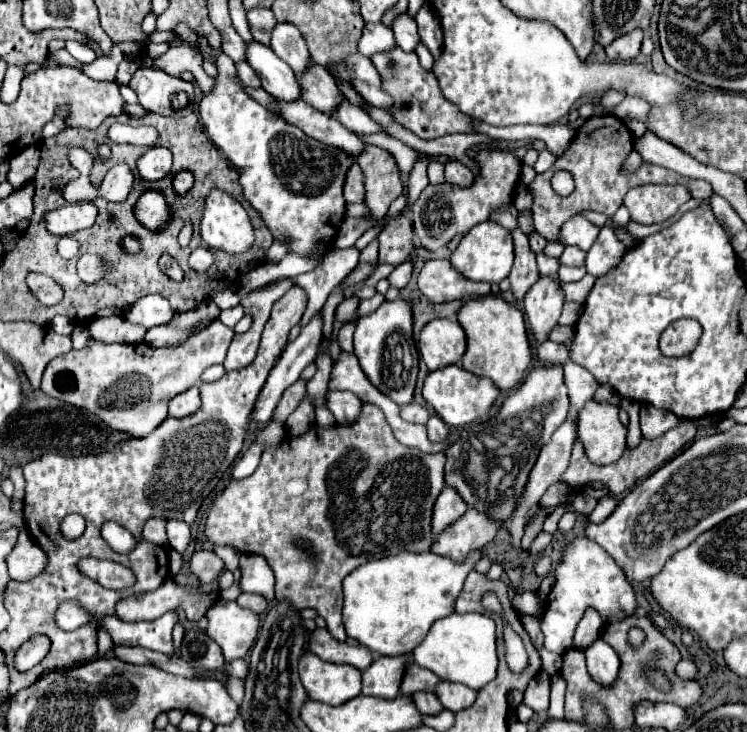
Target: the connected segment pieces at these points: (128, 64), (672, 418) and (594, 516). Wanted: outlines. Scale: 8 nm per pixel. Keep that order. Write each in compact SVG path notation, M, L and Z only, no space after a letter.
M133 60L121 62L121 64L119 64L119 70L117 70L117 84L129 84L137 68L139 68L139 66L137 66Z
M642 403L639 412L640 429L643 438L657 438L679 424L679 418L667 410L659 410L651 404Z
M610 495L602 497L600 500L598 500L596 508L588 516L588 519L590 519L590 521L595 521L596 524L603 522L603 520L605 520L609 514L613 512L617 504L617 499L610 497Z

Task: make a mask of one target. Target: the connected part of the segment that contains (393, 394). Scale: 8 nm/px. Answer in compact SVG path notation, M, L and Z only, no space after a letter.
M395 298L383 302L375 312L361 316L355 324L355 356L373 386L397 404L411 402L419 372L419 354L413 340L413 304Z

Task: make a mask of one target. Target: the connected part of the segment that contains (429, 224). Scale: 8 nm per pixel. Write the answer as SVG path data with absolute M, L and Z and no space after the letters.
M497 148L483 150L475 160L481 166L481 178L477 178L471 188L461 190L459 186L447 186L447 182L439 186L429 184L413 204L413 228L417 242L423 248L435 252L437 248L445 246L455 234L465 234L471 230L471 226L489 220L493 208L505 206L513 200L515 186L521 178L521 162L511 152Z

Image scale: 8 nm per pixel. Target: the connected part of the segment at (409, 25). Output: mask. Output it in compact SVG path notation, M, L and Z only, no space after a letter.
M407 12L397 16L393 20L393 34L395 34L395 42L399 48L411 50L411 52L415 50L415 46L419 42L419 34L417 34L417 24L415 24L413 16L409 16Z

